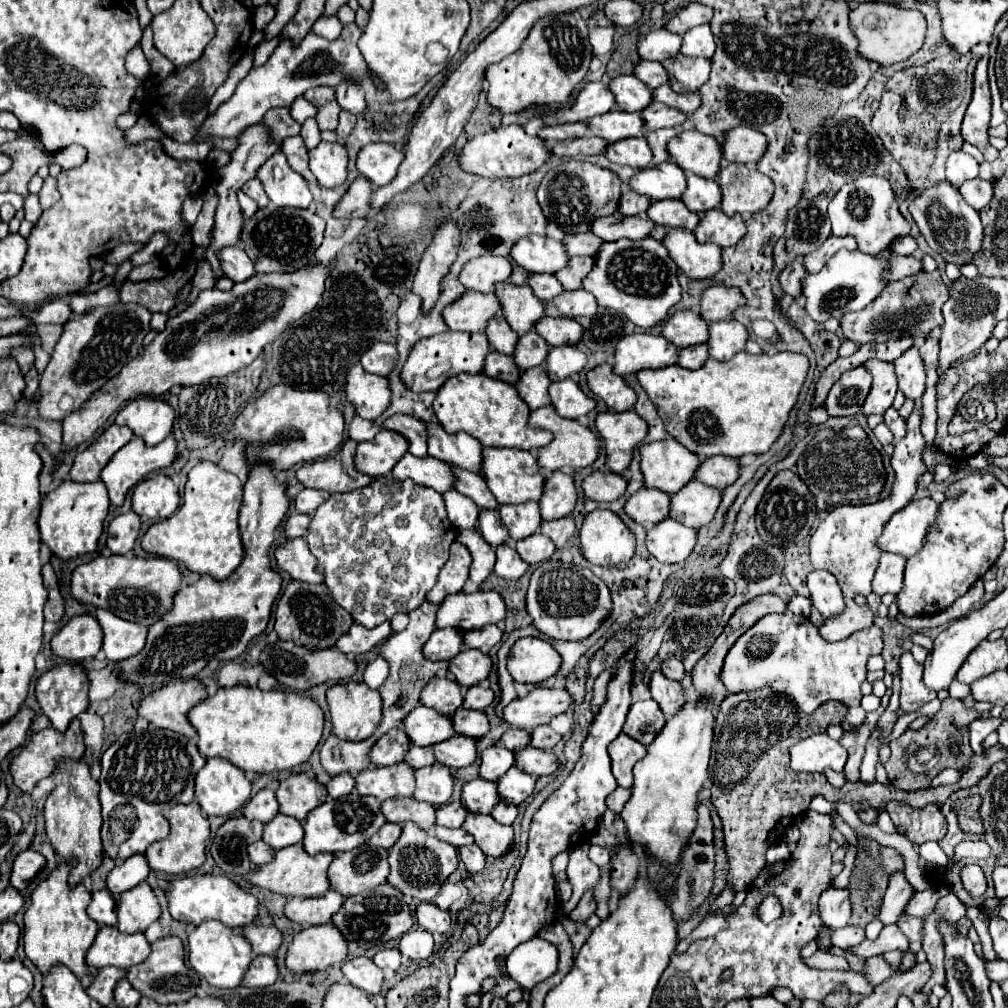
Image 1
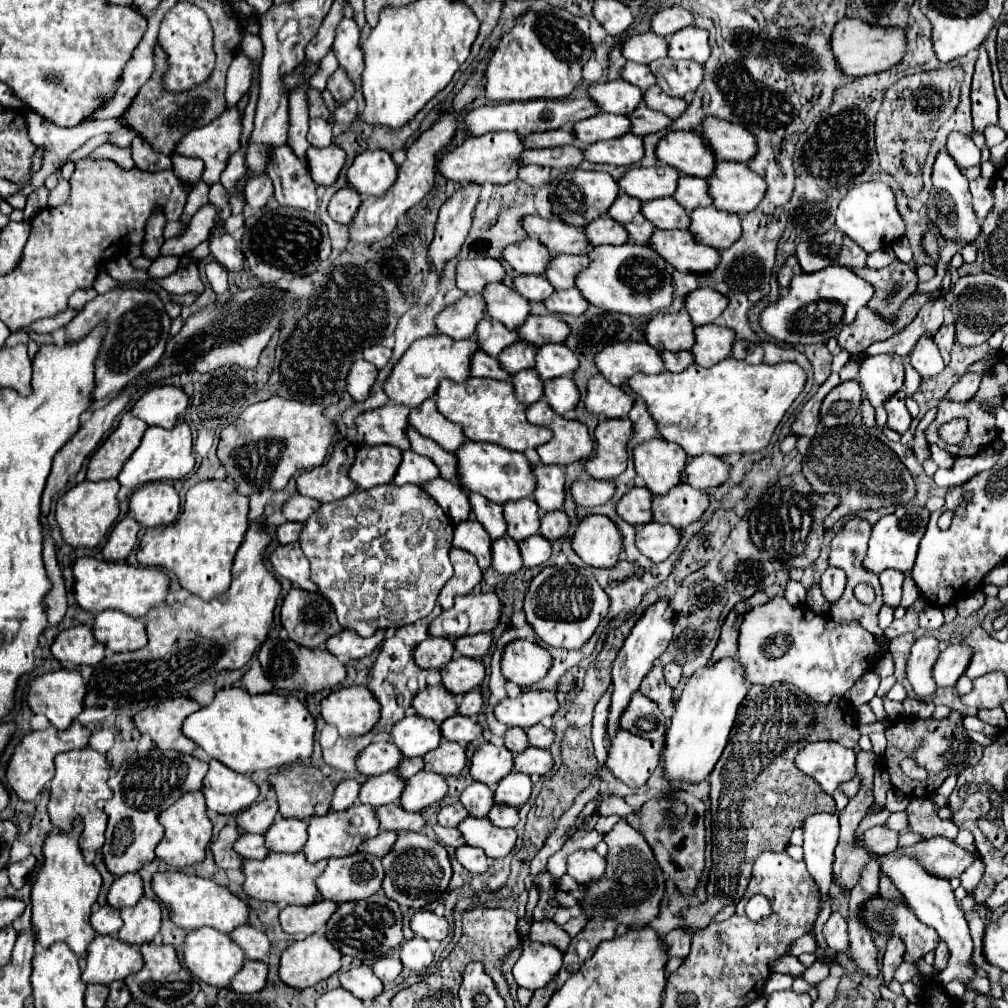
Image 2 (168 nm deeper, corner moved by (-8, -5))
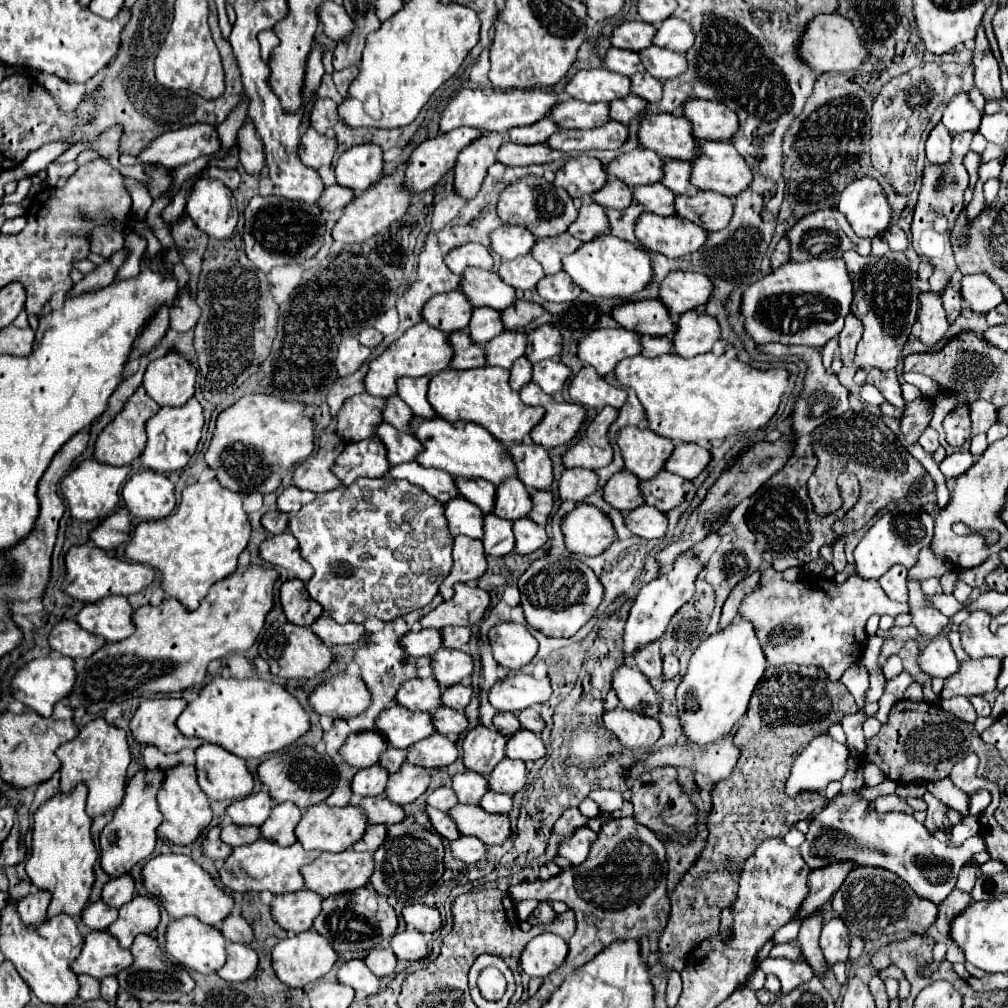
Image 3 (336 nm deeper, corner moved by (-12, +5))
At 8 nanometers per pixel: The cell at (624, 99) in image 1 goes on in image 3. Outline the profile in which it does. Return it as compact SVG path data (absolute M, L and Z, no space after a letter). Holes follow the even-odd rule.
M603 68L579 70L565 86L565 92L575 100L609 104L631 94L631 80L623 74Z

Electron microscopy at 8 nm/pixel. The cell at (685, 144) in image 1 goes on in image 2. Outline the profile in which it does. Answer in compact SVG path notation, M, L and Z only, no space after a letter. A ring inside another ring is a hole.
M667 132L657 144L657 160L699 178L711 176L715 168L715 156L697 132Z

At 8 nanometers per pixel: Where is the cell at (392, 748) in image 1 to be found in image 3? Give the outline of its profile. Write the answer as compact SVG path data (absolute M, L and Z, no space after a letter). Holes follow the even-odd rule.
M379 732L353 734L347 738L345 746L341 748L341 756L349 766L369 768L381 760L381 754L385 752L385 748L387 748L387 742Z

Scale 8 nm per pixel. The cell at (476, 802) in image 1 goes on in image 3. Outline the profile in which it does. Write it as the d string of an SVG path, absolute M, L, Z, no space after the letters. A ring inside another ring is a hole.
M463 772L453 778L453 790L461 804L479 804L489 790L487 778L477 772Z

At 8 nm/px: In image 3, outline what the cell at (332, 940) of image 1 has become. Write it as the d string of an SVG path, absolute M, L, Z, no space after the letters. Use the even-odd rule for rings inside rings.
M313 928L309 932L301 932L291 938L281 940L273 948L271 954L273 954L273 970L275 970L277 978L291 988L307 986L309 982L325 976L339 958L337 952L333 950L333 946L329 946L329 942L325 938L321 938L321 934L317 934L317 930L313 930Z

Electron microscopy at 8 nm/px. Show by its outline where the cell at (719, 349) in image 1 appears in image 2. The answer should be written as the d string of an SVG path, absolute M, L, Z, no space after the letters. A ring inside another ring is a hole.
M717 322L705 324L705 326L695 326L695 344L689 350L695 364L709 368L725 358L731 356L733 348L733 330L719 326Z

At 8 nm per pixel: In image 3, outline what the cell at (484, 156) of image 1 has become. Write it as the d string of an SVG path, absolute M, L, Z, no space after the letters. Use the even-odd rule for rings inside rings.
M457 128L447 134L439 134L433 140L421 142L407 162L405 188L419 194L435 186L443 174L453 170L457 154L483 134L487 134L487 130Z

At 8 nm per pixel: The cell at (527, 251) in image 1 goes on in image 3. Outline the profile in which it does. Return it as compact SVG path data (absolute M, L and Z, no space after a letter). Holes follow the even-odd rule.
M503 224L497 230L493 230L493 234L491 234L491 248L503 260L515 260L515 258L531 254L535 242L537 242L537 238L523 226Z

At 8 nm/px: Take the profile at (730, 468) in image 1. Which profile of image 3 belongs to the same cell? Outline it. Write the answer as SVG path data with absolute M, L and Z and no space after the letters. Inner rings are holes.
M679 444L665 464L665 470L681 474L685 480L697 478L711 462L711 450L701 444Z

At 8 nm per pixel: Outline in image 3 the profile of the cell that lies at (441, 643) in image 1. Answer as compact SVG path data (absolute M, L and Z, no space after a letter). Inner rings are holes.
M435 628L411 630L409 634L405 634L405 638L401 638L401 646L405 646L403 650L413 658L433 656L443 646L441 630L435 630Z

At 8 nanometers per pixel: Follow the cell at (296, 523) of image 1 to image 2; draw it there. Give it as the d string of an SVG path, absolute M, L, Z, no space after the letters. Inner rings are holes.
M285 522L285 524L277 526L277 542L279 542L279 544L297 542L301 528L303 528L301 522Z

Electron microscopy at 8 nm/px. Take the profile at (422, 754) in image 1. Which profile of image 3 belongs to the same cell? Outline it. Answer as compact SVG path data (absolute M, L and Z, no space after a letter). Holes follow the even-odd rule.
M387 748L379 764L385 766L385 770L389 770L389 774L395 774L395 772L405 764L405 762L407 762L407 750Z

